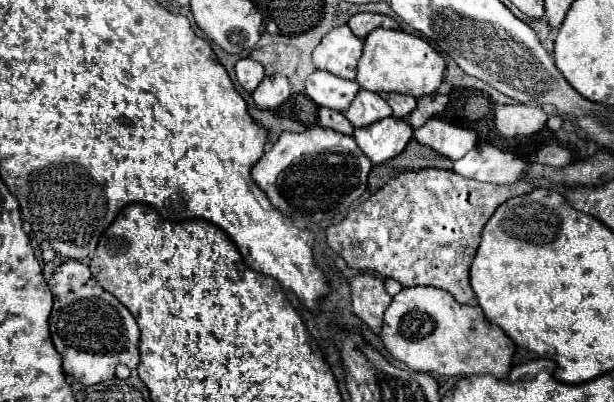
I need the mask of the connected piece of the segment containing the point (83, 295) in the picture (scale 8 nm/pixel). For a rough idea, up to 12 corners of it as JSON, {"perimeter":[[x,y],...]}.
{"perimeter":[[67,260],[49,288],[63,370],[85,386],[139,364],[133,314]]}

